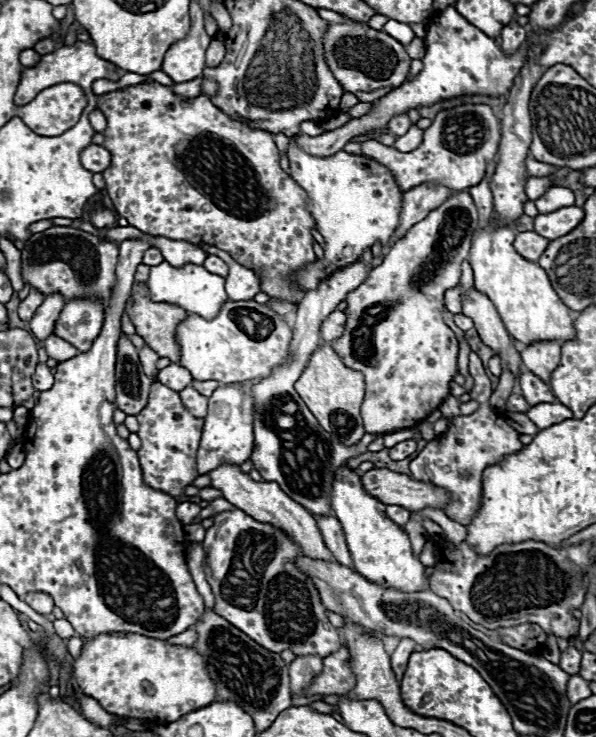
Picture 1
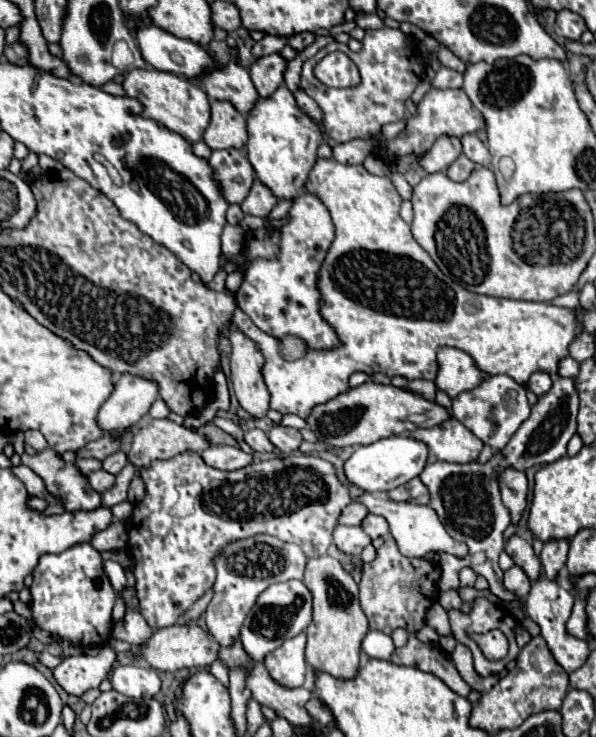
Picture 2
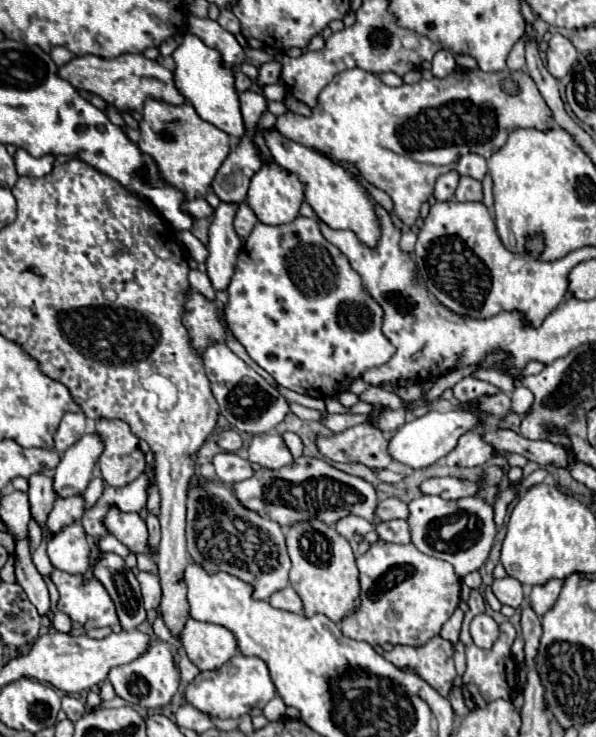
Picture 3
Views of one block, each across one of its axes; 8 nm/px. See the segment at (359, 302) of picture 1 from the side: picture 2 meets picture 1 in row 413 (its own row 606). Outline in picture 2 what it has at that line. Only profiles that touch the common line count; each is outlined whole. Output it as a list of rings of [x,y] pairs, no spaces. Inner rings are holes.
[[[386,538],[384,544],[376,550],[376,558],[362,566],[360,604],[370,622],[370,628],[384,634],[392,634],[396,628],[418,632],[426,624],[426,614],[432,600],[436,600],[434,594],[440,580],[438,572],[440,568],[426,558],[410,560],[402,556],[396,548],[396,540]]]

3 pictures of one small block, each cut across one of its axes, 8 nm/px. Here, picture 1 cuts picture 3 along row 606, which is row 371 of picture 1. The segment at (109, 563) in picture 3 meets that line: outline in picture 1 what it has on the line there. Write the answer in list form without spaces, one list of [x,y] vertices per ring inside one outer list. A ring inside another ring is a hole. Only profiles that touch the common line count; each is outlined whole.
[[[122,334],[116,358],[116,406],[126,414],[140,414],[148,404],[150,386],[152,380],[142,370],[138,350]]]

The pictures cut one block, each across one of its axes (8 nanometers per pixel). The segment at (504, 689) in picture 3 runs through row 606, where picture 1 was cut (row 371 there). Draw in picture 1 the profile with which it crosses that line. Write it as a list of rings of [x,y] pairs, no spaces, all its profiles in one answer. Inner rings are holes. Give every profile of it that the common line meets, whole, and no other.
[[[475,352],[469,355],[468,371],[474,380],[470,396],[472,400],[478,402],[478,410],[470,416],[450,416],[448,432],[444,434],[444,438],[436,438],[428,442],[426,448],[410,462],[412,478],[432,482],[454,494],[454,500],[446,508],[446,516],[460,524],[470,524],[476,512],[480,510],[484,468],[500,464],[504,456],[516,454],[524,448],[524,444],[520,442],[520,434],[508,424],[506,416],[490,406],[490,396],[493,392],[491,382],[481,359]],[[464,470],[470,472],[470,478],[462,478]]]

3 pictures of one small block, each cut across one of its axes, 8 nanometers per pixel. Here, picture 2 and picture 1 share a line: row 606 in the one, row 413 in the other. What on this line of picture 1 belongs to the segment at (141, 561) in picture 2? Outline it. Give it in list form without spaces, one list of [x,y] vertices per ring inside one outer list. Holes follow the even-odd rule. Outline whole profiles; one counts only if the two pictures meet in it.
[[[160,382],[152,384],[148,406],[136,416],[140,422],[138,436],[142,448],[138,450],[144,480],[148,486],[162,490],[174,498],[184,496],[184,488],[194,482],[196,474],[196,448],[202,436],[202,418],[192,416],[180,402],[180,396]]]

